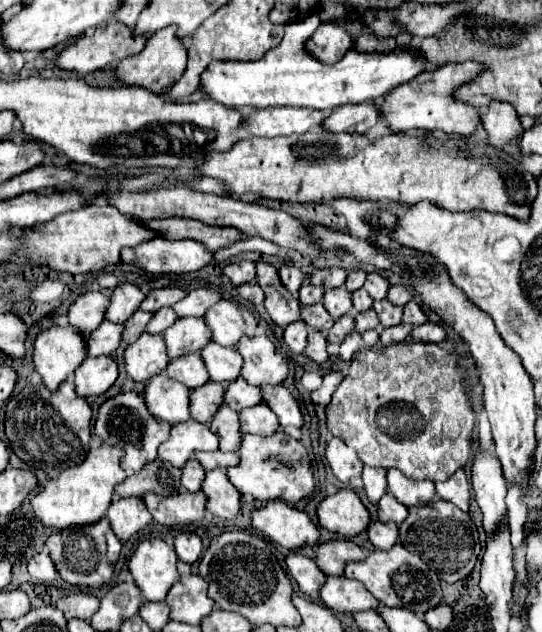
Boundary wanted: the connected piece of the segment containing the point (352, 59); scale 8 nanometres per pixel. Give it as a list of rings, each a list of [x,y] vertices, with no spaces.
[[[308,16],[302,22],[286,24],[280,46],[254,62],[214,60],[200,78],[200,92],[230,108],[274,108],[274,106],[306,106],[316,110],[332,110],[344,104],[362,104],[380,100],[392,88],[412,80],[424,72],[422,56],[412,48],[396,48],[392,52],[356,52],[350,50],[338,64],[326,66],[306,52],[306,40],[312,30],[322,24],[320,16]]]

